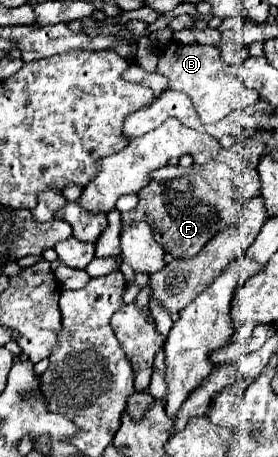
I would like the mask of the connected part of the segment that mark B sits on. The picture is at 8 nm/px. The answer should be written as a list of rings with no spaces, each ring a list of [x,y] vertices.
[[[169,42],[157,50],[159,64],[157,72],[169,78],[169,90],[183,92],[191,98],[195,112],[199,114],[199,120],[203,124],[213,124],[233,110],[241,110],[245,106],[251,106],[259,100],[259,94],[255,90],[249,90],[237,82],[237,78],[229,76],[227,72],[217,72],[215,68],[223,68],[223,60],[219,56],[219,48],[215,46],[203,46],[203,44],[181,44],[181,42]]]

